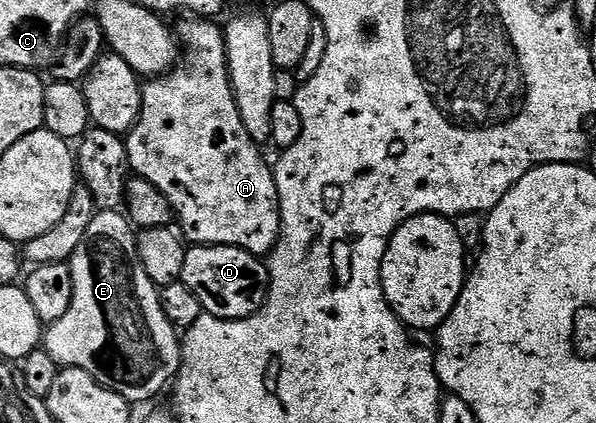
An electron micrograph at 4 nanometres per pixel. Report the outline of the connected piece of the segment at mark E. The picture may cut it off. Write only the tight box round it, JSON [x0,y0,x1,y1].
[44,209,182,405]

